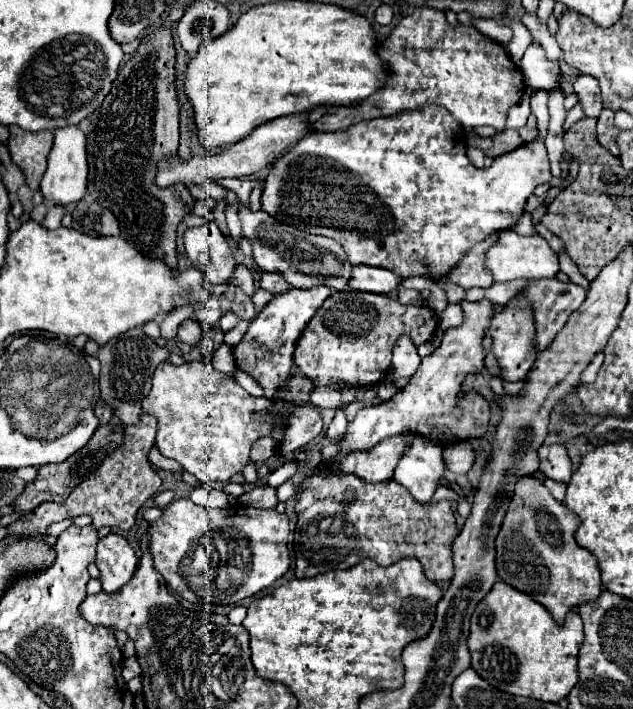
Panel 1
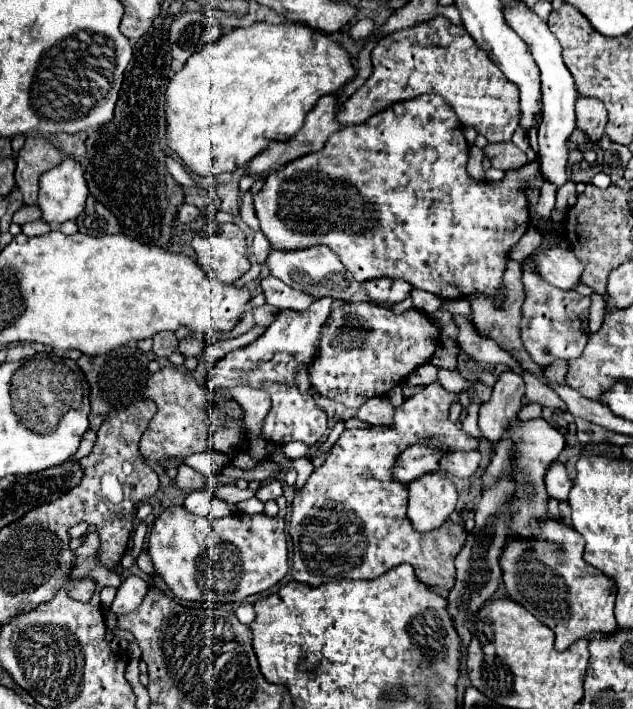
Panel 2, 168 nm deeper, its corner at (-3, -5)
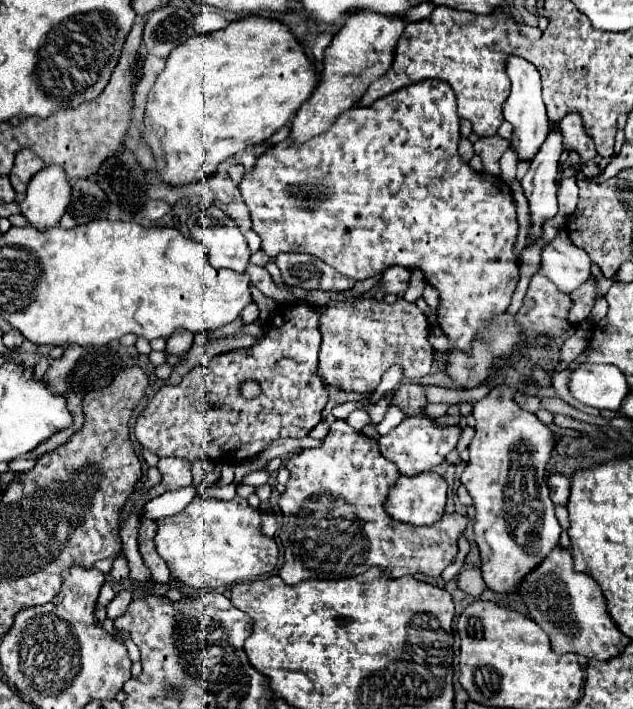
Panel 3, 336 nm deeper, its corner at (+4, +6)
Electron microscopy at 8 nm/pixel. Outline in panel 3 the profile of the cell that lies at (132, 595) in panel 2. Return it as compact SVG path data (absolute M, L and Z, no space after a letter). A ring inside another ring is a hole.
M130 589L120 591L120 593L106 605L108 617L110 617L110 619L118 619L118 617L122 617L124 611L126 611L126 607L130 605L130 601L132 601L132 591L130 591Z

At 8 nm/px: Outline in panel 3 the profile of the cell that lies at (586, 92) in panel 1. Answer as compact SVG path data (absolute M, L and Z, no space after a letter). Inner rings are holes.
M576 113L566 115L560 121L560 133L564 137L564 151L576 151L580 155L580 161L590 161L590 159L596 157L594 143L584 133L582 119Z

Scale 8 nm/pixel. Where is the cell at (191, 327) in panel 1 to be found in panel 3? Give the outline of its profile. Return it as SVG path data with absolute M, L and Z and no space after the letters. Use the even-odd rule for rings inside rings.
M174 331L172 337L166 339L166 353L170 355L184 355L192 347L194 335L188 331Z

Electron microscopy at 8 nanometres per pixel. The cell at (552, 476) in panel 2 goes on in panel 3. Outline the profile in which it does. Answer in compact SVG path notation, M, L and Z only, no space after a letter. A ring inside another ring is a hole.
M552 475L548 479L548 487L550 487L550 499L554 505L564 505L568 503L568 495L570 495L570 479L564 475Z

